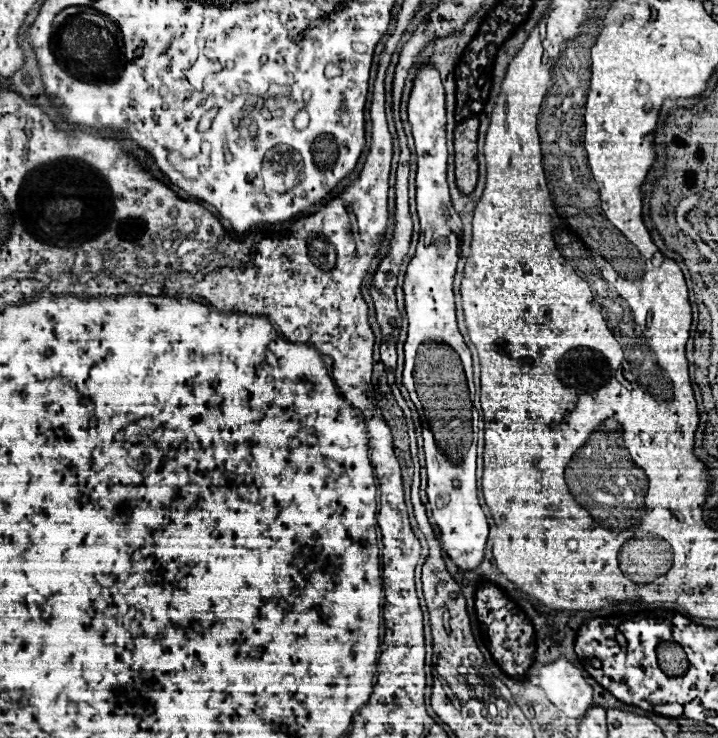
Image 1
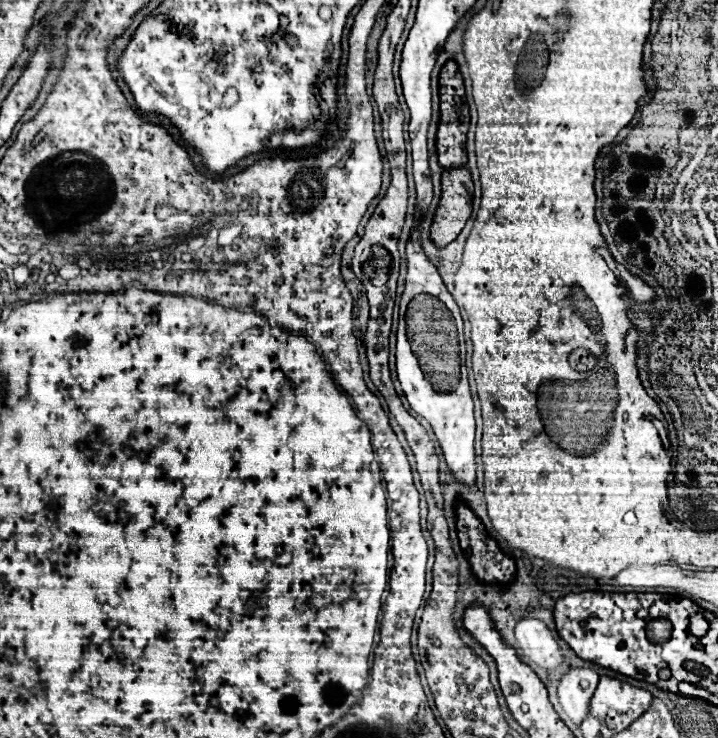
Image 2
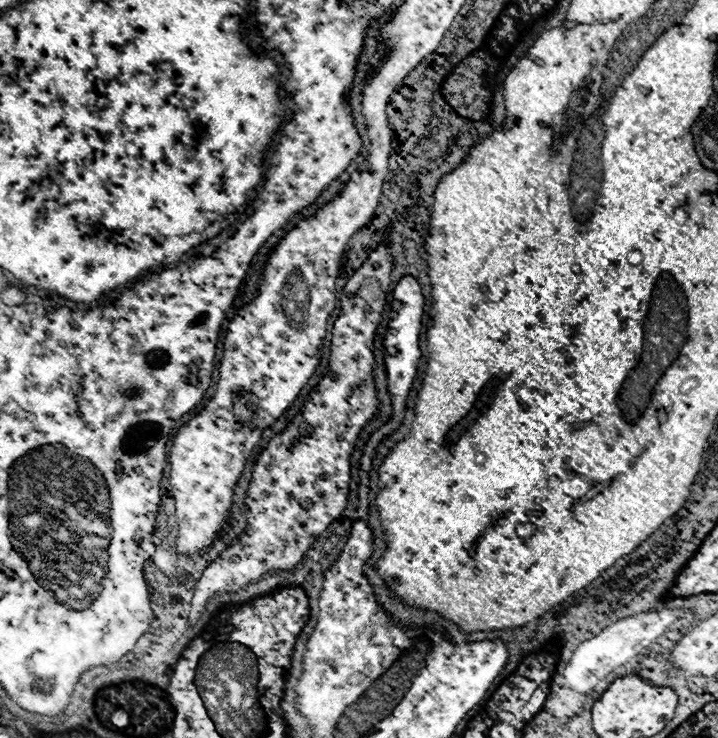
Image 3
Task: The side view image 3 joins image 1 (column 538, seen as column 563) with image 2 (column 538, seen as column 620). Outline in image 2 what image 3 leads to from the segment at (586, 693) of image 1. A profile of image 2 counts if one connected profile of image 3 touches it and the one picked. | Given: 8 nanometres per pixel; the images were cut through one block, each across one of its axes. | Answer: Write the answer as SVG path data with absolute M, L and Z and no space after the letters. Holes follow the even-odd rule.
M522 618L516 624L516 640L522 652L544 670L554 670L562 664L562 654L552 638L552 632L542 620Z

